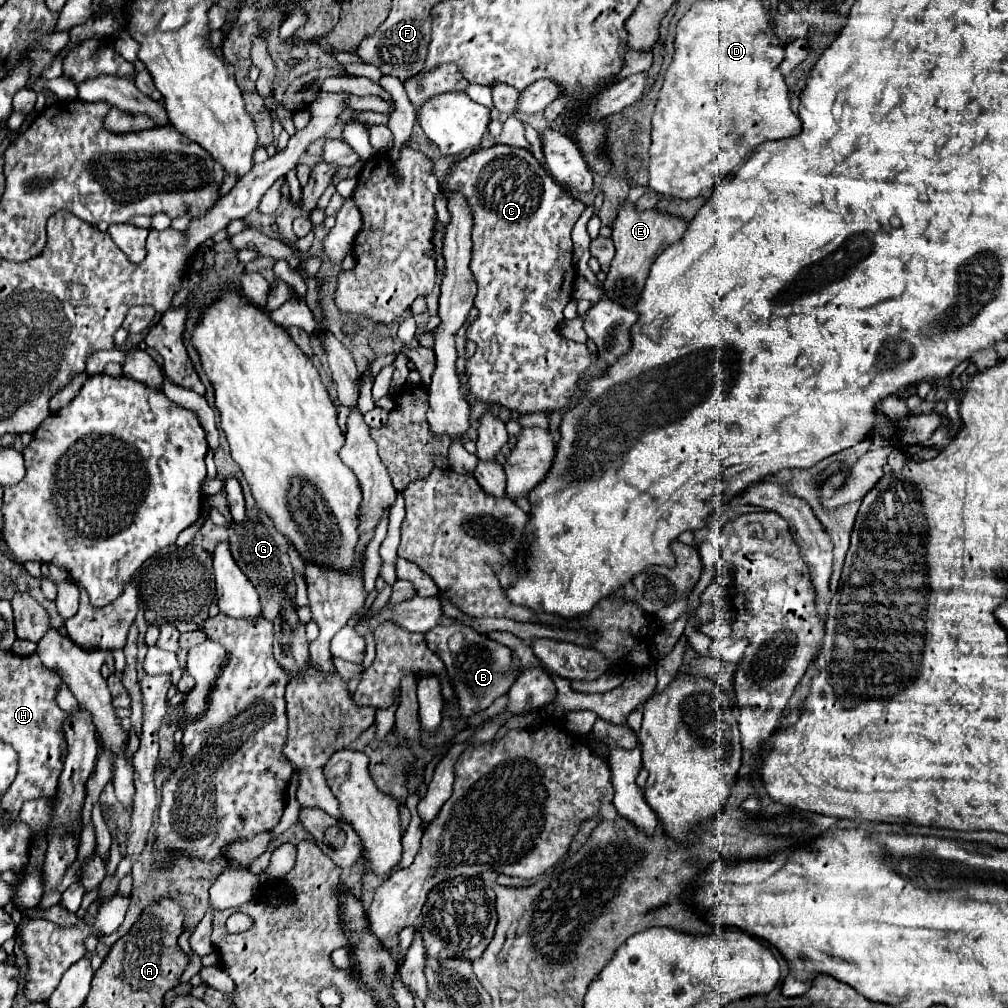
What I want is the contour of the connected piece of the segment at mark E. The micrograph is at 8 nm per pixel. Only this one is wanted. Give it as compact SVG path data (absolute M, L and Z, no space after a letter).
M621 204L617 208L617 218L613 224L613 242L615 242L615 258L611 262L611 268L607 272L607 278L603 282L605 296L613 302L619 302L621 306L635 308L639 294L645 286L645 280L649 276L649 268L655 262L657 254L663 252L669 244L675 244L683 238L683 232L687 230L687 222L673 214L663 214L657 208L639 210L635 204Z

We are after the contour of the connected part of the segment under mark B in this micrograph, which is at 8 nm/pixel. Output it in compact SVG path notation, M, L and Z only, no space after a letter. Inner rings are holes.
M449 624L449 626L435 626L431 630L427 630L425 634L425 644L427 648L431 648L431 652L435 652L443 664L447 666L447 674L451 676L455 694L459 698L459 706L461 706L461 720L455 722L457 728L463 728L467 718L475 712L481 712L485 708L489 708L493 704L495 698L503 696L509 692L509 686L515 682L515 668L511 662L511 650L487 636L479 636L475 634L471 628L463 626L463 624ZM453 634L461 634L463 636L463 644L457 652L453 652L449 648L449 638Z

